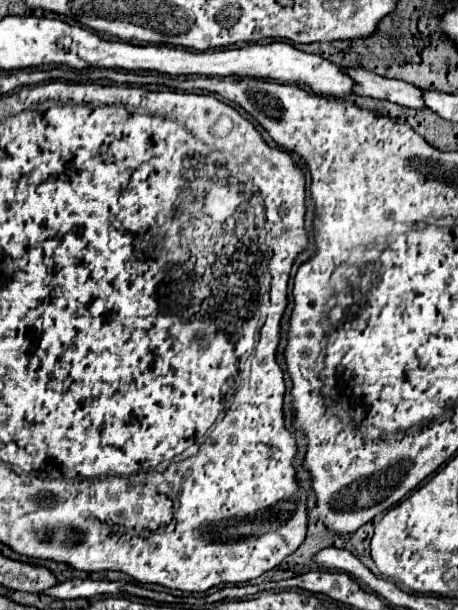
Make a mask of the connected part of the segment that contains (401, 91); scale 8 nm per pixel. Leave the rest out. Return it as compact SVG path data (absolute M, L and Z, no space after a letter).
M342 67L342 71L348 73L348 77L354 81L356 95L386 99L386 101L392 101L392 103L398 103L404 107L414 107L414 109L424 107L422 91L406 81L386 79L376 73L370 73L368 69L362 69L362 67L356 67L356 69Z

